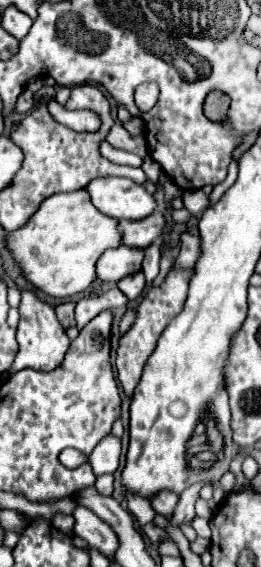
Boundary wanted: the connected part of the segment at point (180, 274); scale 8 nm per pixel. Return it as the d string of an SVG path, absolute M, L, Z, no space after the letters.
M170 269L166 281L160 287L152 287L146 293L146 297L140 301L140 305L136 309L136 319L134 319L132 327L122 335L120 347L118 347L118 355L116 355L116 369L118 369L118 381L124 387L124 391L126 391L128 397L132 397L132 391L136 389L136 385L140 381L144 363L146 363L150 351L154 351L160 333L170 323L170 319L174 319L178 315L178 309L184 307L190 275L192 275L190 269L186 269L186 271L174 271L174 269Z

